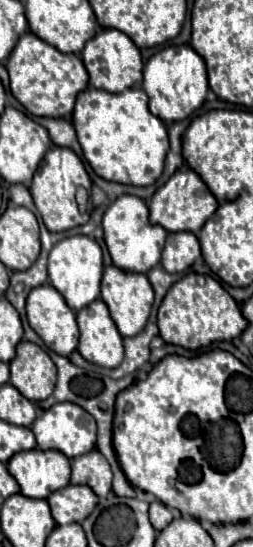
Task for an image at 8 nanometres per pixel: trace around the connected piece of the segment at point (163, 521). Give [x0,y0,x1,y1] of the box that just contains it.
[149,500,173,530]

